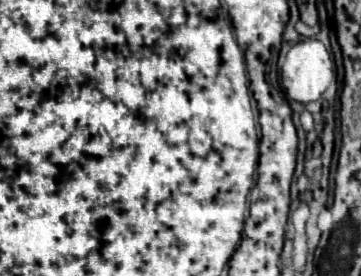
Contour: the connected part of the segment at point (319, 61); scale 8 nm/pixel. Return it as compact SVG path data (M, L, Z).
M308 38L290 48L280 76L286 96L308 104L318 100L334 80L334 60L320 40Z

